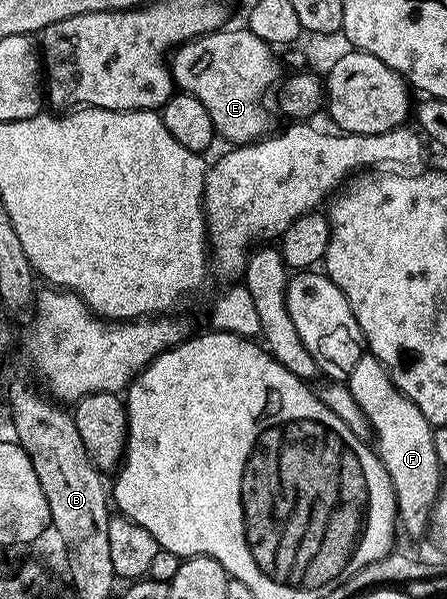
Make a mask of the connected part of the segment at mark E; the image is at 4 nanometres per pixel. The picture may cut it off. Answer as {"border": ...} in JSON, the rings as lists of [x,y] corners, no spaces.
{"border":[[[247,27],[229,28],[178,45],[171,54],[173,83],[180,92],[195,95],[207,107],[218,138],[226,137],[234,146],[248,145],[270,132],[269,113],[261,100],[269,88],[270,92],[278,84],[281,65],[273,54],[274,46],[259,39],[259,35]]]}

